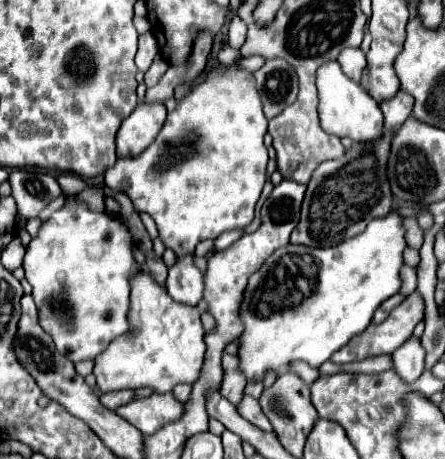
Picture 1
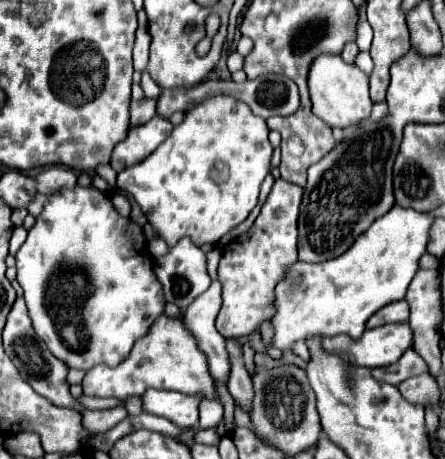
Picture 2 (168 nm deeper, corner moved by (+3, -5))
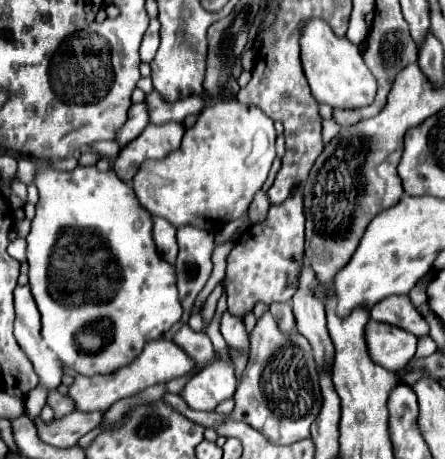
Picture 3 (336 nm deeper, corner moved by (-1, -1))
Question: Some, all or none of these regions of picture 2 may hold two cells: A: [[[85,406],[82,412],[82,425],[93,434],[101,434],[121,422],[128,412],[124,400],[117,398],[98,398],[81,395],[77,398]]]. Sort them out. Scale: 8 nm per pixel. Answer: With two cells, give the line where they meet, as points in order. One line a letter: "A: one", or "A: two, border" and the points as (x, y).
A: two, border (123, 406), (119, 403), (104, 409), (86, 410)

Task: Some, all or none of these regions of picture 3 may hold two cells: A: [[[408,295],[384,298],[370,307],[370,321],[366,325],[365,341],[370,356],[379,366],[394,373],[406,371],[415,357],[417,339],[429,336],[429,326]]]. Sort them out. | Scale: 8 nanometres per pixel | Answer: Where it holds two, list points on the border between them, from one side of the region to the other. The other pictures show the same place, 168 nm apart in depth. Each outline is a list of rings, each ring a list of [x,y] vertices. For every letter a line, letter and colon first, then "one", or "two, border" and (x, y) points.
A: two, border (370, 319), (385, 321), (401, 327), (417, 338)

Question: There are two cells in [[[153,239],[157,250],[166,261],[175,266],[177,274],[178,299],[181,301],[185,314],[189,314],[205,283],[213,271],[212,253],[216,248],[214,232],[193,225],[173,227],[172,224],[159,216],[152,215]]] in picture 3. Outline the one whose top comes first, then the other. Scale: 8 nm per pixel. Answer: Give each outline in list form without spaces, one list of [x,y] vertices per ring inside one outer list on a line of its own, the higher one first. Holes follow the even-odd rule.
[[[152,215],[153,239],[157,250],[166,261],[175,265],[179,247],[177,245],[176,228],[159,216]]]
[[[193,225],[176,228],[179,247],[175,269],[178,299],[189,314],[213,271],[214,232]]]

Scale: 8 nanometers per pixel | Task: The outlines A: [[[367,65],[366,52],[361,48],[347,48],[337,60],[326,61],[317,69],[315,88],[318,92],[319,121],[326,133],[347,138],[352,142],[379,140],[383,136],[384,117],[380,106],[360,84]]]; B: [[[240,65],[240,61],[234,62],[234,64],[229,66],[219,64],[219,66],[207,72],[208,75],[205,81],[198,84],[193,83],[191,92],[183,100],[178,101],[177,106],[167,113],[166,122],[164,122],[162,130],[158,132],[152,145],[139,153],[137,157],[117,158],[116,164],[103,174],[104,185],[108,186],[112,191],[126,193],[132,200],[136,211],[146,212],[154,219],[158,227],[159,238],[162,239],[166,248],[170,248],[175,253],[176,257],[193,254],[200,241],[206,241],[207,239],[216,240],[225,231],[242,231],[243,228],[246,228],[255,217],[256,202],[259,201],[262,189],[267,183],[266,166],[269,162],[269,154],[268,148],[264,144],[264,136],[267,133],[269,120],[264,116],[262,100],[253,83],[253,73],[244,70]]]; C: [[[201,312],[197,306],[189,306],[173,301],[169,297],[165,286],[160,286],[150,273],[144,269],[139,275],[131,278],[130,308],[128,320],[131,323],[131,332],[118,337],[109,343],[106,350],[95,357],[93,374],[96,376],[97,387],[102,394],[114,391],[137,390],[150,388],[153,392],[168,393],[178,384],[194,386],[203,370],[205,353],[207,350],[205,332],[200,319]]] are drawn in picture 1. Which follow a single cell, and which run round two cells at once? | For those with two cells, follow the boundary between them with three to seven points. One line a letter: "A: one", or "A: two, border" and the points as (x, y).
A: two, border (337, 59), (341, 70), (359, 83)
B: one
C: one

